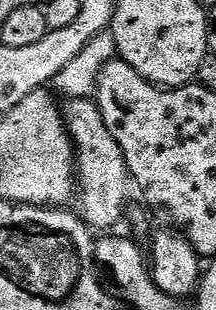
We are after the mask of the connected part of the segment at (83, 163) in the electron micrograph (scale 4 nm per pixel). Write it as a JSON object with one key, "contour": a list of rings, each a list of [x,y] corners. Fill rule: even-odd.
{"contour":[[[68,98],[61,110],[63,122],[67,124],[67,132],[71,134],[71,141],[75,145],[78,214],[88,227],[99,233],[106,232],[106,227],[115,227],[119,218],[124,218],[125,208],[129,203],[129,176],[121,145],[117,145],[117,141],[113,141],[113,133],[105,129],[105,117],[101,117],[101,109],[94,98]]]}

